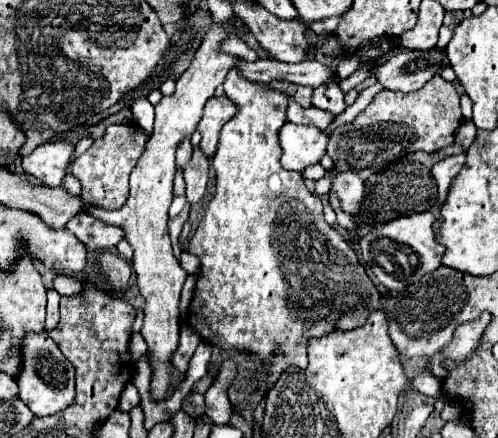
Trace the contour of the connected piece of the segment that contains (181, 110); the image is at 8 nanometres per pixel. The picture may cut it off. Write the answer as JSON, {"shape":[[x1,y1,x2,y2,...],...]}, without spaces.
{"shape":[[235,17,227,25,213,23,207,31,203,43,193,55,193,61,189,69,177,79,177,91,171,97,163,97,161,103,155,107,155,129,151,139,145,145,145,153,141,155,137,167,131,173,131,195,123,209,107,211,107,209,89,209,89,213,109,225,119,225,125,229,125,239,133,247,133,269,137,273,137,285,141,295,145,297,145,325,141,329,143,339,147,341,151,353,153,353,153,371,155,377,151,381,151,395,155,401,163,399,169,393,171,387,171,355,179,345,179,295,181,287,187,279,187,273,181,269,179,261,173,255,169,229,167,229,167,211,173,199,173,177,175,177,175,151,179,141,193,133,197,123,201,121,205,101,213,97,215,87,221,85,231,69,237,69,241,77,257,81,257,83,269,83,273,79,309,85,317,89,319,85,325,85,329,81,339,81,337,73,319,63,319,61,301,61,301,63,271,63,271,61,239,61,239,57,221,51,221,45,233,35,233,27,239,27,243,33,249,33,247,25]]}

